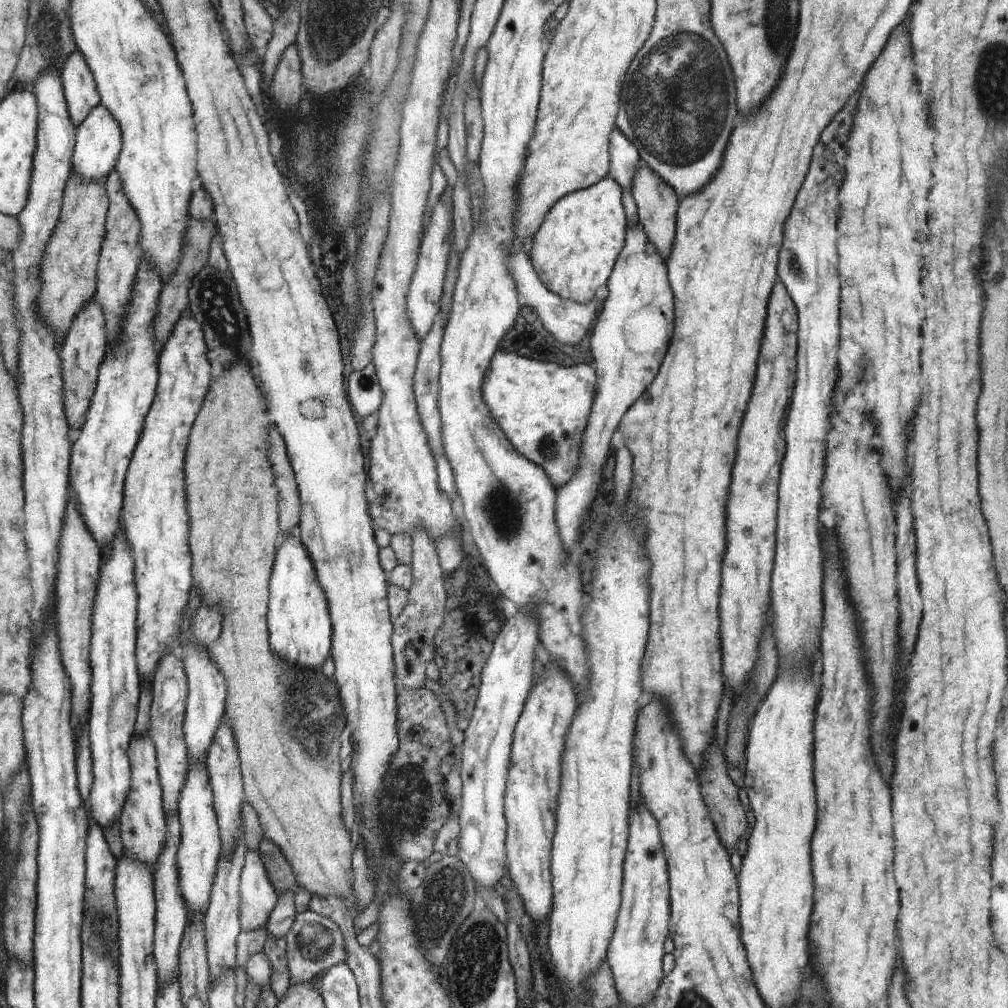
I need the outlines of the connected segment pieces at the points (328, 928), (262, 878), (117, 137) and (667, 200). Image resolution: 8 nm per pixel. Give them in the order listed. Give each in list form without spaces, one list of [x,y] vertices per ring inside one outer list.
[[[310,909],[297,913],[286,938],[290,987],[316,981],[327,970],[344,963],[347,959],[344,937],[340,927],[332,919],[320,916]]]
[[[247,850],[245,868],[241,872],[241,933],[261,929],[278,902],[278,894],[260,860],[259,851]]]
[[[98,103],[88,116],[78,125],[76,134],[76,148],[73,151],[73,173],[80,175],[84,180],[107,178],[108,174],[117,166],[121,147],[124,146],[122,128],[113,113],[102,103]]]
[[[644,162],[637,166],[637,175],[633,178],[631,192],[636,202],[640,226],[645,230],[651,243],[658,248],[663,259],[666,260],[675,237],[677,208],[680,199],[677,197],[677,192],[655,172],[652,172]]]

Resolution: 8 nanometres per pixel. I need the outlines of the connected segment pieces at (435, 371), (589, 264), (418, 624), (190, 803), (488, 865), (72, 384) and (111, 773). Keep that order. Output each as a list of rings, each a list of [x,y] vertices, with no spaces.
[[[440,310],[430,330],[421,338],[423,344],[413,383],[421,423],[429,434],[430,448],[434,456],[443,453],[438,395],[441,367],[439,350],[444,327],[443,313]]]
[[[608,176],[592,187],[566,195],[550,210],[542,228],[533,236],[531,265],[539,281],[556,296],[585,305],[609,280],[628,234],[622,189]]]
[[[417,529],[412,535],[413,560],[410,566],[413,581],[407,590],[406,606],[394,621],[393,645],[398,678],[402,686],[411,691],[420,690],[425,686],[426,666],[435,657],[434,637],[442,628],[448,609],[445,605],[445,576],[438,562],[436,544],[438,541],[432,541],[425,529]]]
[[[194,761],[193,764],[189,762],[177,804],[179,821],[181,822],[181,846],[177,852],[177,864],[179,866],[179,888],[181,888],[181,892],[189,904],[189,912],[194,911],[195,915],[198,911],[205,914],[206,907],[209,906],[209,900],[212,898],[213,878],[222,855],[221,833],[214,800],[215,796],[209,780],[208,765],[204,761]]]
[[[518,611],[510,619],[504,620],[502,630],[495,638],[491,653],[481,670],[475,707],[469,725],[463,732],[461,758],[458,760],[463,790],[456,857],[470,872],[475,888],[480,886],[494,890],[494,886],[504,878],[504,840],[508,826],[504,818],[504,792],[510,768],[513,732],[536,679],[534,664],[537,663],[536,650],[540,644],[537,619],[533,615]]]
[[[96,296],[85,302],[82,312],[78,312],[78,320],[74,320],[73,324],[74,328],[70,327],[69,331],[66,331],[63,336],[64,343],[60,348],[60,355],[66,382],[66,416],[68,416],[68,423],[70,427],[81,428],[86,418],[90,399],[96,388],[100,362],[102,362],[107,349],[106,317]]]
[[[124,526],[114,535],[109,547],[102,549],[98,569],[96,594],[91,614],[91,703],[89,706],[89,741],[93,761],[93,788],[91,813],[102,828],[114,820],[119,826],[119,816],[132,777],[129,765],[129,742],[136,732],[137,708],[140,706],[140,672],[136,662],[136,583],[132,547]]]

